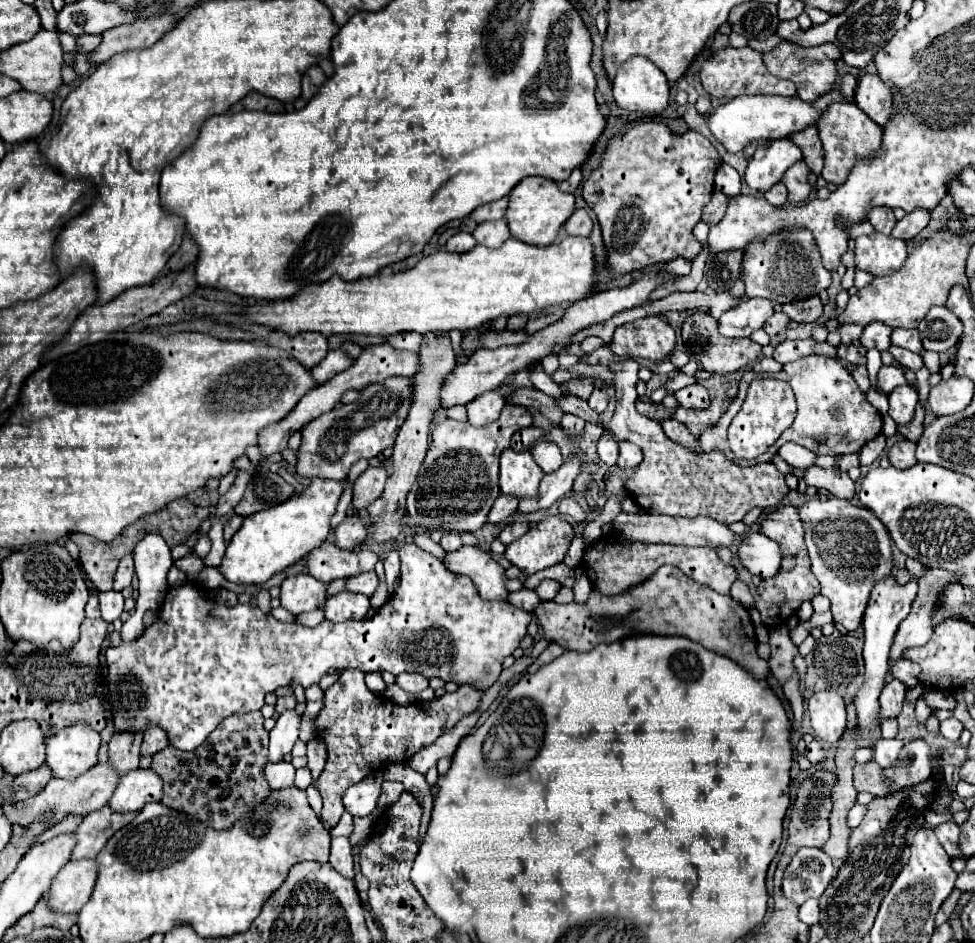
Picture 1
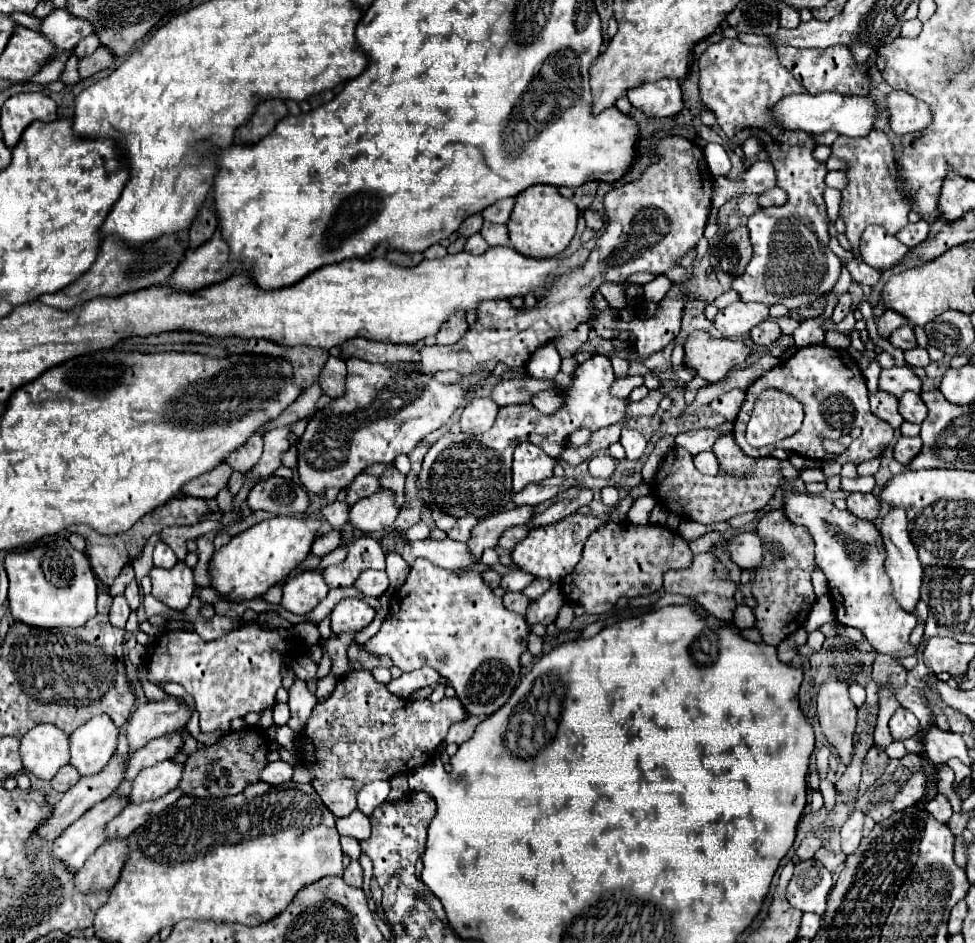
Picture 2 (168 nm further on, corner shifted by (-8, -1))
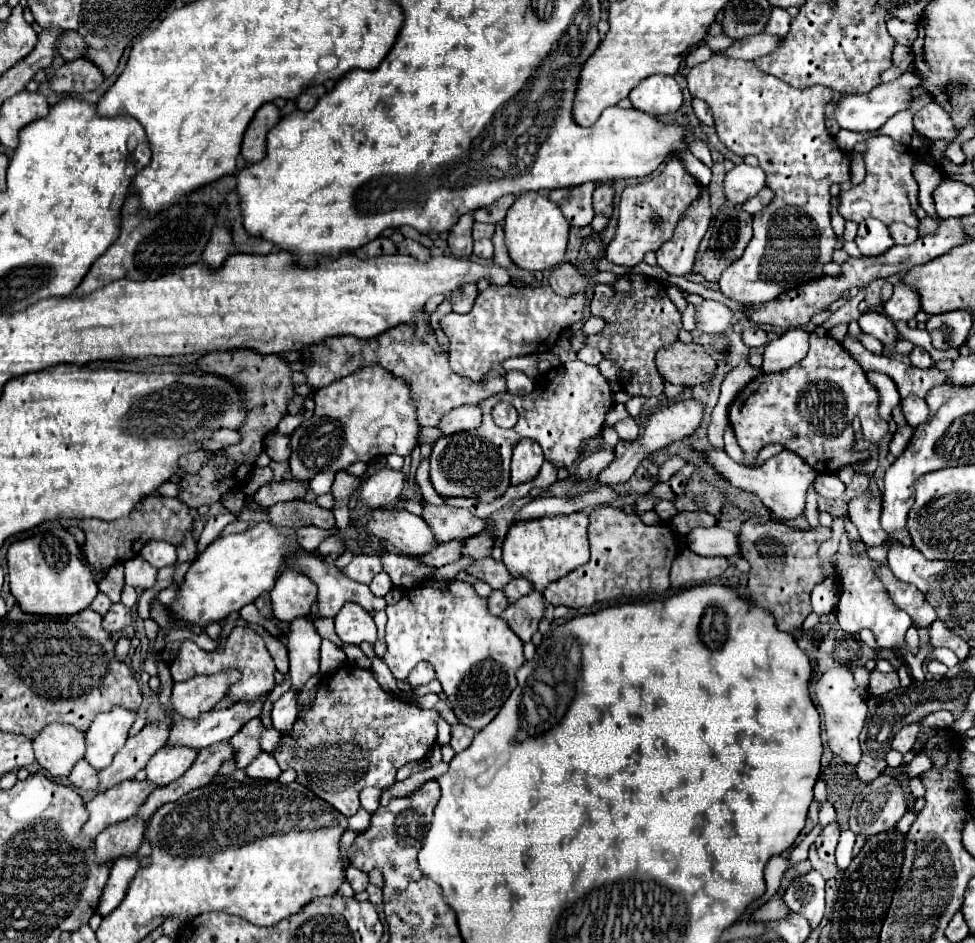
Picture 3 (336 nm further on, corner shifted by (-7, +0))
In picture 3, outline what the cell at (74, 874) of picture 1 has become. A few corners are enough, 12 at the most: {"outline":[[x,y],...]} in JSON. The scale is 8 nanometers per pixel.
{"outline":[[116,822],[96,836],[100,864],[136,854],[146,822]]}

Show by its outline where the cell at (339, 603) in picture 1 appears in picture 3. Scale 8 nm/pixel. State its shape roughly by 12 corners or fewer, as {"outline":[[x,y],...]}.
{"outline":[[344,604],[334,622],[344,644],[376,640],[376,624],[362,606]]}

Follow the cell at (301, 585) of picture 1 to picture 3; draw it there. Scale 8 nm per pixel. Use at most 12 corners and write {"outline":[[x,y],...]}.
{"outline":[[284,570],[270,592],[276,620],[308,616],[316,584]]}

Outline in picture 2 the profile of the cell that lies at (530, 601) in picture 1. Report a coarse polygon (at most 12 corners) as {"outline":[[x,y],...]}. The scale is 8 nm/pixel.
{"outline":[[505,593],[507,609],[525,615],[529,599],[521,593]]}

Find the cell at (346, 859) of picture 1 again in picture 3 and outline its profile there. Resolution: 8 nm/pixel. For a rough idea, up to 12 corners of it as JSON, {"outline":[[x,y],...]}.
{"outline":[[348,866],[346,878],[356,894],[368,886],[368,874]]}

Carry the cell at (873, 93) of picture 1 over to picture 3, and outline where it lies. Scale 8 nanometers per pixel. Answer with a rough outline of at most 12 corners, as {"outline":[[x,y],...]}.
{"outline":[[936,102],[916,112],[914,128],[928,140],[958,136]]}

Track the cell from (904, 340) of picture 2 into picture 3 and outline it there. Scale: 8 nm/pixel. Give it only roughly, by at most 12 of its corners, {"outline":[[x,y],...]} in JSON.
{"outline":[[878,312],[858,318],[864,334],[882,344],[898,340],[896,326]]}

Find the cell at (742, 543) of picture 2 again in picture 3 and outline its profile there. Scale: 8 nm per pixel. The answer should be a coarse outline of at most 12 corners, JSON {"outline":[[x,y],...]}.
{"outline":[[694,528],[688,548],[700,556],[736,556],[738,538],[724,528]]}

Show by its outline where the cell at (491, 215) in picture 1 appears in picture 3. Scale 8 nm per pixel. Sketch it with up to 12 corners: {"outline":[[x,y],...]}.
{"outline":[[502,196],[474,212],[476,222],[498,224],[516,196]]}

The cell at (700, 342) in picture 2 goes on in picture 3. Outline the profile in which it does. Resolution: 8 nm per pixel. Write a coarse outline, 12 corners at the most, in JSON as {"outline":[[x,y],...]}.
{"outline":[[676,342],[656,352],[670,384],[698,386],[716,360],[700,344]]}

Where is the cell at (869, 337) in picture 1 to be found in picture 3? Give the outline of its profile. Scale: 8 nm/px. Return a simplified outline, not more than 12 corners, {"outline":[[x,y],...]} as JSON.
{"outline":[[896,282],[886,316],[908,322],[920,310],[914,286]]}

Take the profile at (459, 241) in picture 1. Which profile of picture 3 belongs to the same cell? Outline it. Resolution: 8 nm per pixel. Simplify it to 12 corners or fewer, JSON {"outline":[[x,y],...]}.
{"outline":[[488,238],[474,242],[474,254],[482,260],[492,260],[494,246]]}

